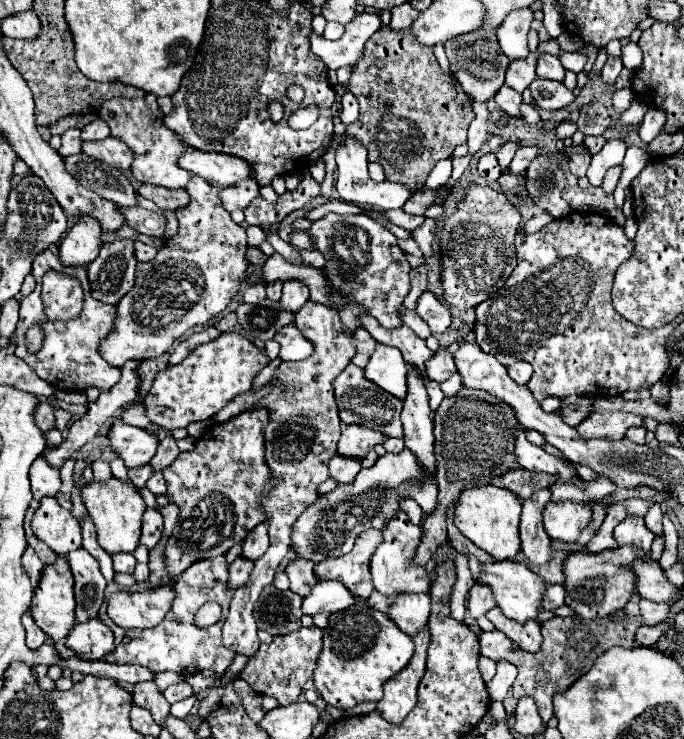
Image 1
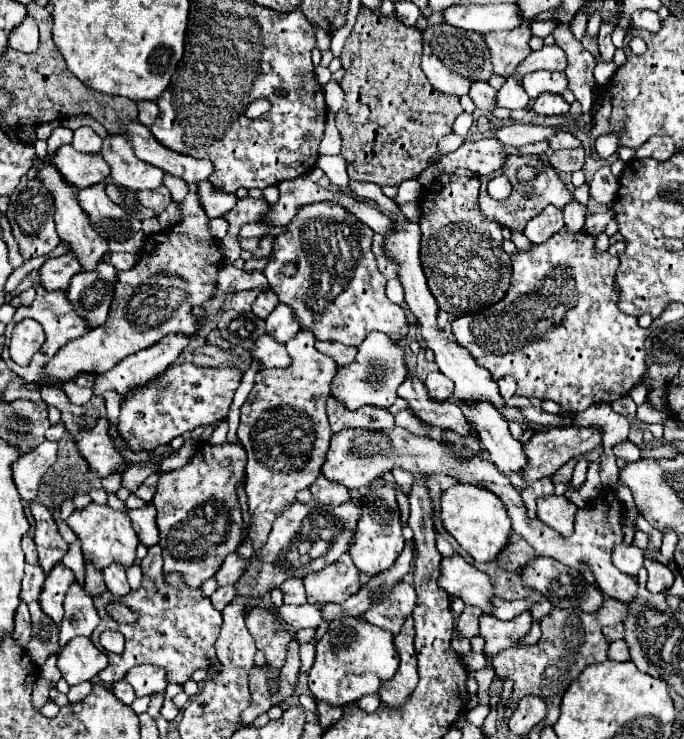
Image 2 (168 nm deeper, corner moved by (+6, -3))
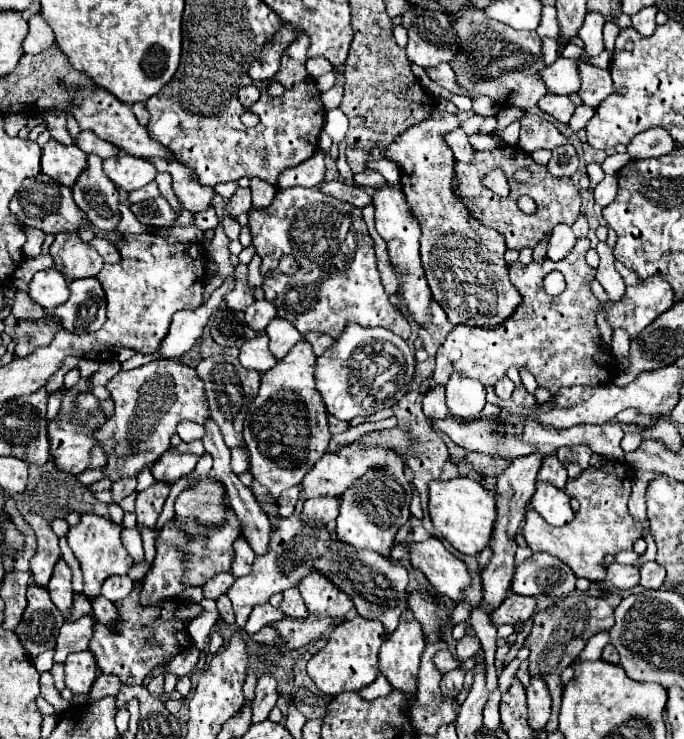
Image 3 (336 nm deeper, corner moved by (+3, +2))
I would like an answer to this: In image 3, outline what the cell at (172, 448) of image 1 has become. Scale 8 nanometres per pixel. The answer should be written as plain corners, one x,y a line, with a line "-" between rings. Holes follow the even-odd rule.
126,478
126,480
120,480
116,484
112,484
112,502
118,504
122,498
130,496
132,492
136,490
136,478

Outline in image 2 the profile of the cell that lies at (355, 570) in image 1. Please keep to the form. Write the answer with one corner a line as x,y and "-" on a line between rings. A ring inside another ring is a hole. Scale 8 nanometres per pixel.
347,553
323,571
309,573
303,585
307,589
307,603
343,603
361,589
361,573

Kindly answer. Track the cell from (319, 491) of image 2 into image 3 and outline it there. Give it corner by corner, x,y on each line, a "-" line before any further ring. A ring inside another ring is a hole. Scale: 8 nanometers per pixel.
312,498
304,502
304,510
300,512
300,520
306,524
332,524
336,520
338,498

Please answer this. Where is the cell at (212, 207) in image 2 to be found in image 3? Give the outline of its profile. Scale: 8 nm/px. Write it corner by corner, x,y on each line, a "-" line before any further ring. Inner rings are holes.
150,158
150,162
156,166
158,172
168,172
172,176
174,194
186,210
200,212
210,206
210,200
214,196
214,188
198,184
196,174
192,174
192,170
188,170
188,166
176,162
176,160
170,162
164,158

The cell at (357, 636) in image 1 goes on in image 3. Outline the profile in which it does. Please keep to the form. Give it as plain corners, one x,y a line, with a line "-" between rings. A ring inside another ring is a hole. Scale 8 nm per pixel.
356,616
354,620
344,620
336,626
328,638
328,644
308,660
308,676
314,680
324,696
336,696
344,690
358,692
360,688
372,684
378,676
378,650
386,640
384,626

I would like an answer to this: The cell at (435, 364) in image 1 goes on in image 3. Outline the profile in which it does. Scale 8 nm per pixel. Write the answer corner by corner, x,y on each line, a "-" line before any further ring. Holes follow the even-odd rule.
438,386
438,388
432,388
430,392
426,392
422,412
428,420
444,420
448,416
448,408
444,402
444,388

